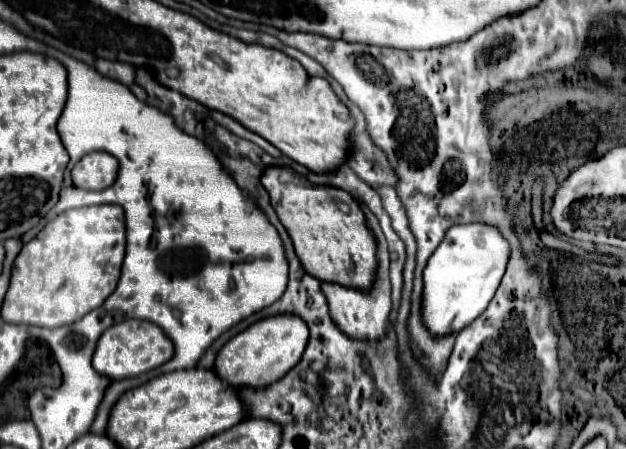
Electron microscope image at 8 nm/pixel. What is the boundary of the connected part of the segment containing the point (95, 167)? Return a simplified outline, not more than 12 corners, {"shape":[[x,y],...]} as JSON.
{"shape":[[91,152],[75,164],[77,188],[103,190],[115,182],[119,162]]}

